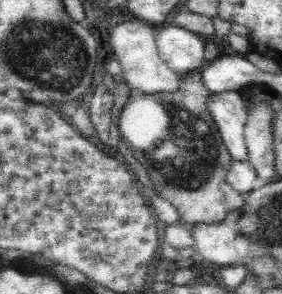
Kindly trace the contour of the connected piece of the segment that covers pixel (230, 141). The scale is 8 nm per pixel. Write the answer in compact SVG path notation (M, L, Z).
M238 91L211 93L206 99L210 112L226 150L236 161L248 160L244 127L247 120L246 106Z

